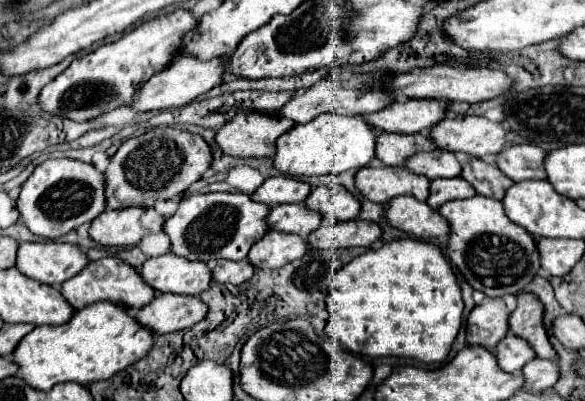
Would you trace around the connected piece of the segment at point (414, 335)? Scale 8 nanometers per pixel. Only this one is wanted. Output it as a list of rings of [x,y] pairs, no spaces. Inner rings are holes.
[[[396,239],[380,249],[362,253],[344,265],[332,281],[326,297],[326,331],[350,353],[368,357],[410,357],[422,363],[440,363],[446,359],[452,341],[462,325],[462,297],[456,275],[436,245],[416,239]]]

